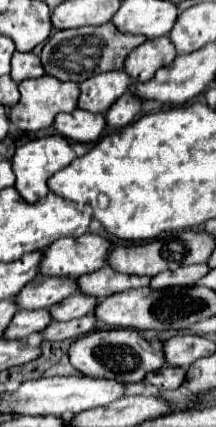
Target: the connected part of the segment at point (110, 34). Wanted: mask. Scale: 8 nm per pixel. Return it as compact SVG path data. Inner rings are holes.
M112 22L100 24L100 26L82 26L82 28L70 28L70 30L60 30L54 32L48 42L42 48L42 66L46 74L66 82L82 82L88 80L90 76L110 72L110 70L124 70L126 56L138 48L138 44L144 44L148 38L144 36L134 36L134 34L124 34L114 28Z

